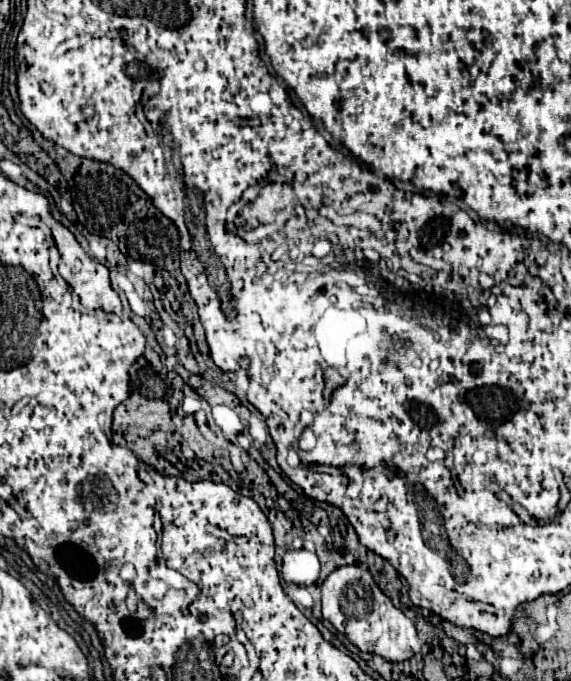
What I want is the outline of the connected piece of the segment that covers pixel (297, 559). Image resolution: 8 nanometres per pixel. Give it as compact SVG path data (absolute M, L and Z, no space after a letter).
M293 550L283 558L283 578L289 584L309 586L319 576L319 560L315 552L309 550Z

